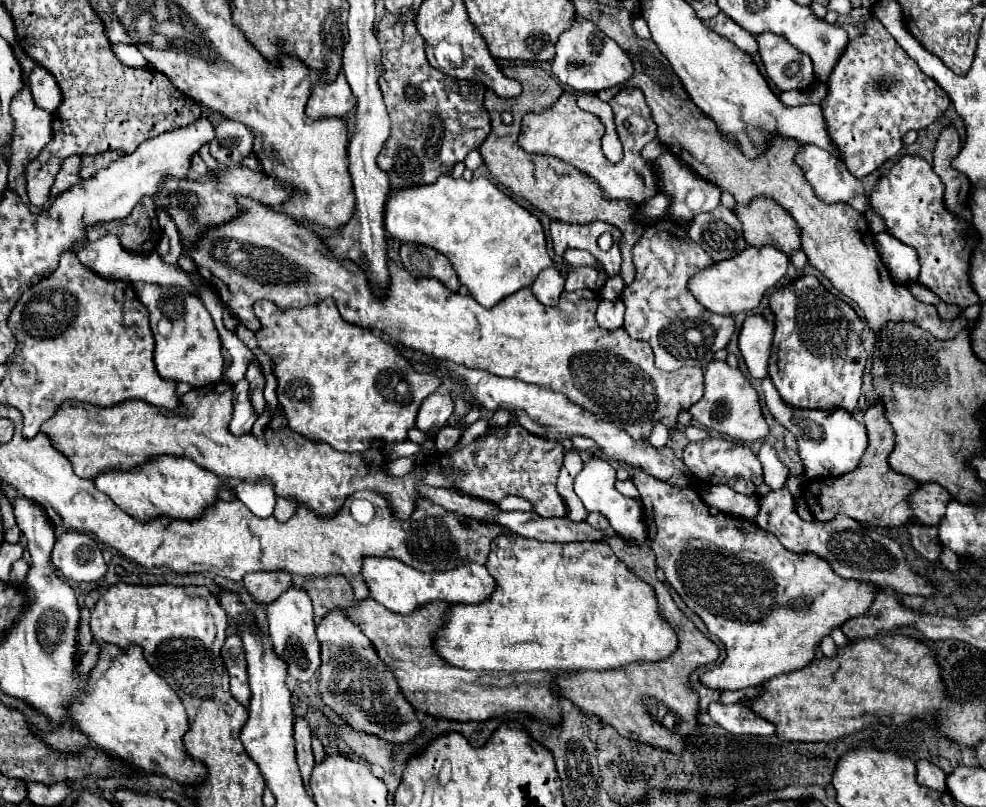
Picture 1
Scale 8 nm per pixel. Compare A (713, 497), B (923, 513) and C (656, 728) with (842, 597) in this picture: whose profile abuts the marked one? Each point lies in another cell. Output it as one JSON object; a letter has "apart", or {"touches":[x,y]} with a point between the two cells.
{"A":{"touches":[736,516]},"B":"apart","C":{"touches":[653,552]}}

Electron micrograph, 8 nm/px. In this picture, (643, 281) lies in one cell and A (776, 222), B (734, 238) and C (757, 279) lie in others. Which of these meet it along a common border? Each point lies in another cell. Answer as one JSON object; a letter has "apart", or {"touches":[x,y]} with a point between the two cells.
{"A":"apart","B":{"touches":[699,245]},"C":{"touches":[699,301]}}

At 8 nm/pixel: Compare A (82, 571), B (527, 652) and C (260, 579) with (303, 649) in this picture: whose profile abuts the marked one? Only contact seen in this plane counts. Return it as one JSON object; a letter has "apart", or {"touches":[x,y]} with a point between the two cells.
{"A":"apart","B":"apart","C":{"touches":[280,595]}}

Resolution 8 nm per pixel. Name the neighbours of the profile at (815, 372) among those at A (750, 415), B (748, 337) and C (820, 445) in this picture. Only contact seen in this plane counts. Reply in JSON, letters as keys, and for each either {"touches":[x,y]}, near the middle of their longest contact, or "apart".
{"A":"apart","B":{"touches":[770,349]},"C":{"touches":[804,408]}}

